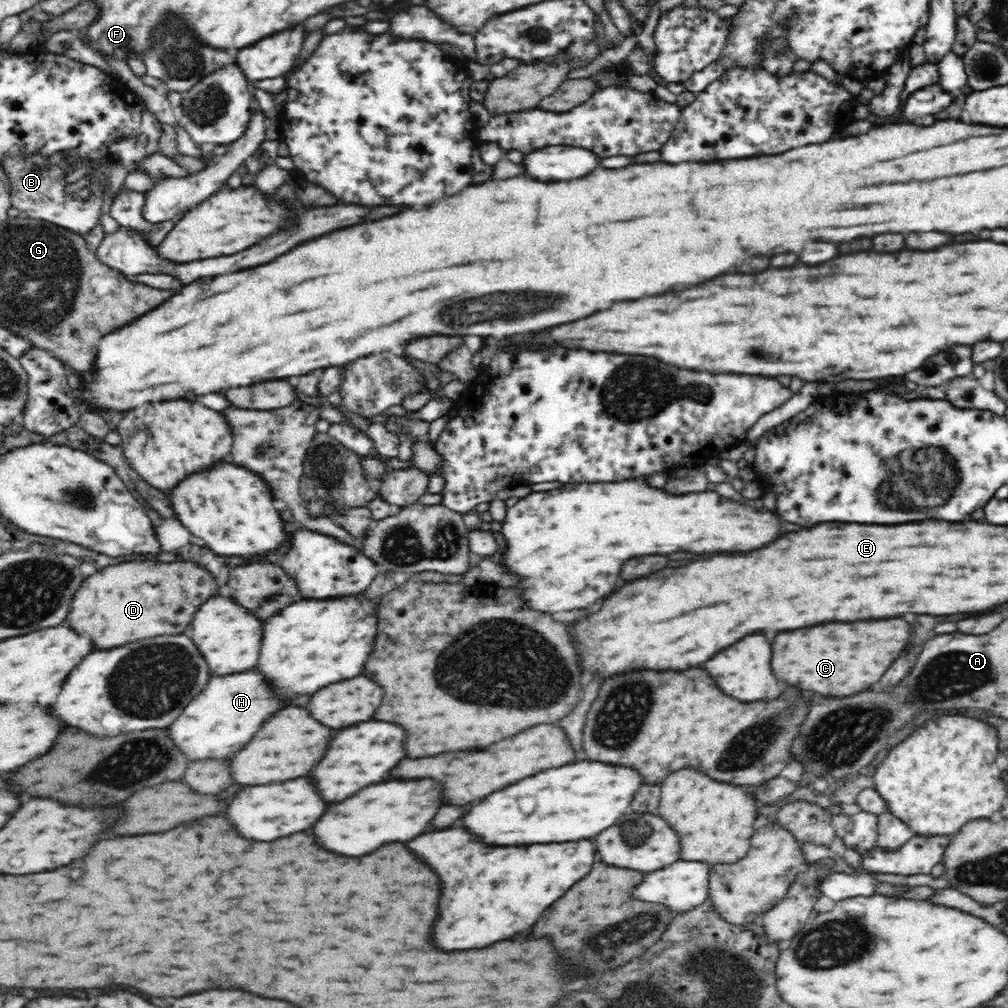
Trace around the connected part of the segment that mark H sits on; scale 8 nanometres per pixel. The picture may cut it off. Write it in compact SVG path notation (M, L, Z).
M256 672L212 676L200 696L190 700L176 722L166 728L166 734L188 760L226 758L252 738L256 726L260 726L268 714L274 714L280 708L284 706L280 706L280 702L272 702L272 694L264 690L264 682L260 682L260 674Z

